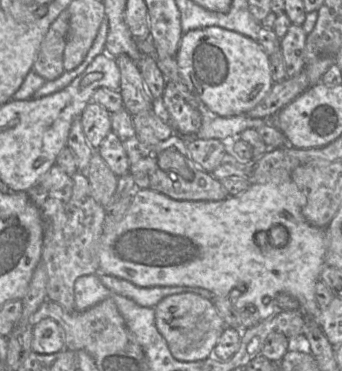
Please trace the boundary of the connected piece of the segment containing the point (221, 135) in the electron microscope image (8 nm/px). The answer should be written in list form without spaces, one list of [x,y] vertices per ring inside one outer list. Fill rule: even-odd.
[[[202,102],[199,104],[202,116],[202,124],[199,131],[193,136],[182,136],[186,143],[196,139],[220,139],[229,146],[230,141],[235,140],[246,129],[258,129],[268,119],[251,118],[246,114],[221,117],[210,111]]]

